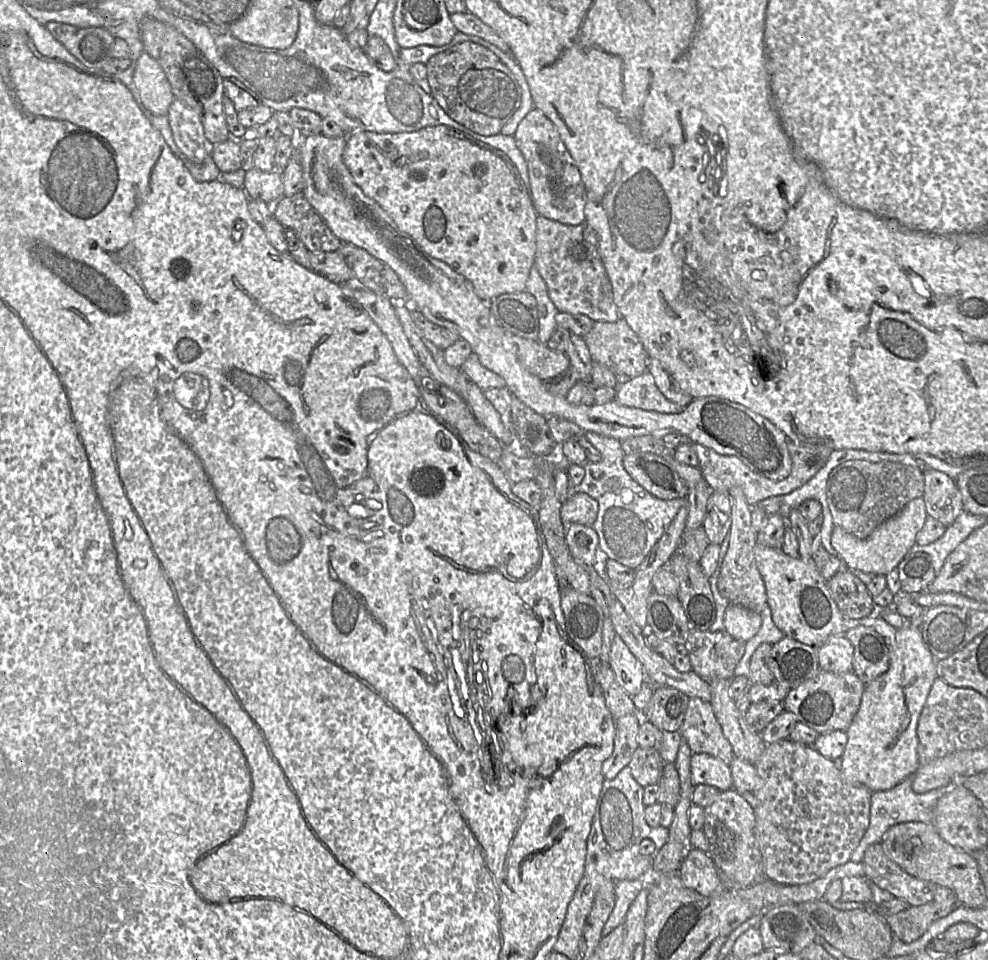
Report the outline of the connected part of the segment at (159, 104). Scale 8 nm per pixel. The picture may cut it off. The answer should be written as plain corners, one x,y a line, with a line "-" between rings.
144,51
136,62
133,82
143,105
153,114
165,116
174,95
161,66

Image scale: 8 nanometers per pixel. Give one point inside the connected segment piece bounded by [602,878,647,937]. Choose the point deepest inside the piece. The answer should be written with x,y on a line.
626,891

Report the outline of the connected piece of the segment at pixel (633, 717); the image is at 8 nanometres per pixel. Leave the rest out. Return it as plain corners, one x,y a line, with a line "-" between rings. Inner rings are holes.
639,713
625,715
615,720
614,748
602,764
605,779
612,780
629,765
635,750
639,747
637,736
642,722

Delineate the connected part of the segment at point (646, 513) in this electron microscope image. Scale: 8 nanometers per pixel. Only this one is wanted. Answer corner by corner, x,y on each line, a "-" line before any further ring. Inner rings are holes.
586,432
586,438
601,453
599,462
582,465
585,476
577,491
594,498
599,504
597,518
592,525
599,539
601,557
636,570
671,524
679,509
686,504
685,498
662,500
639,485
625,470
625,455
619,440

